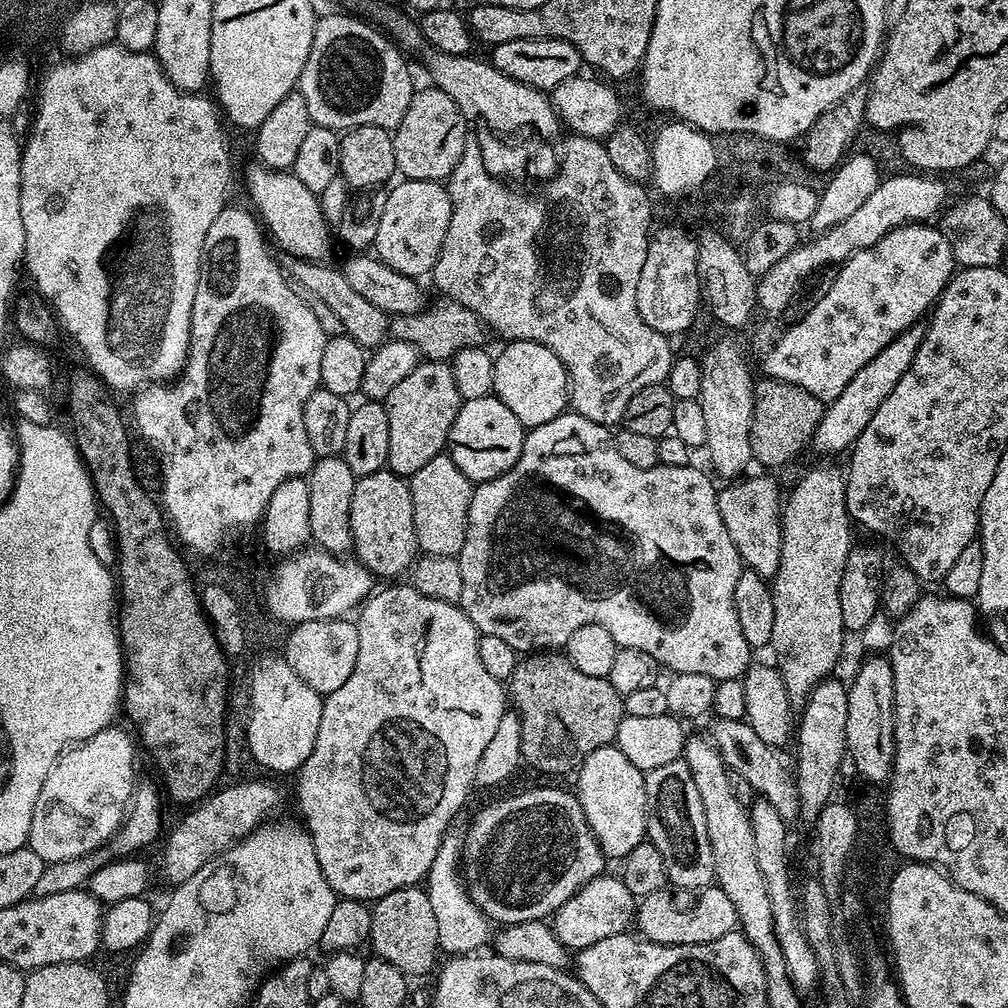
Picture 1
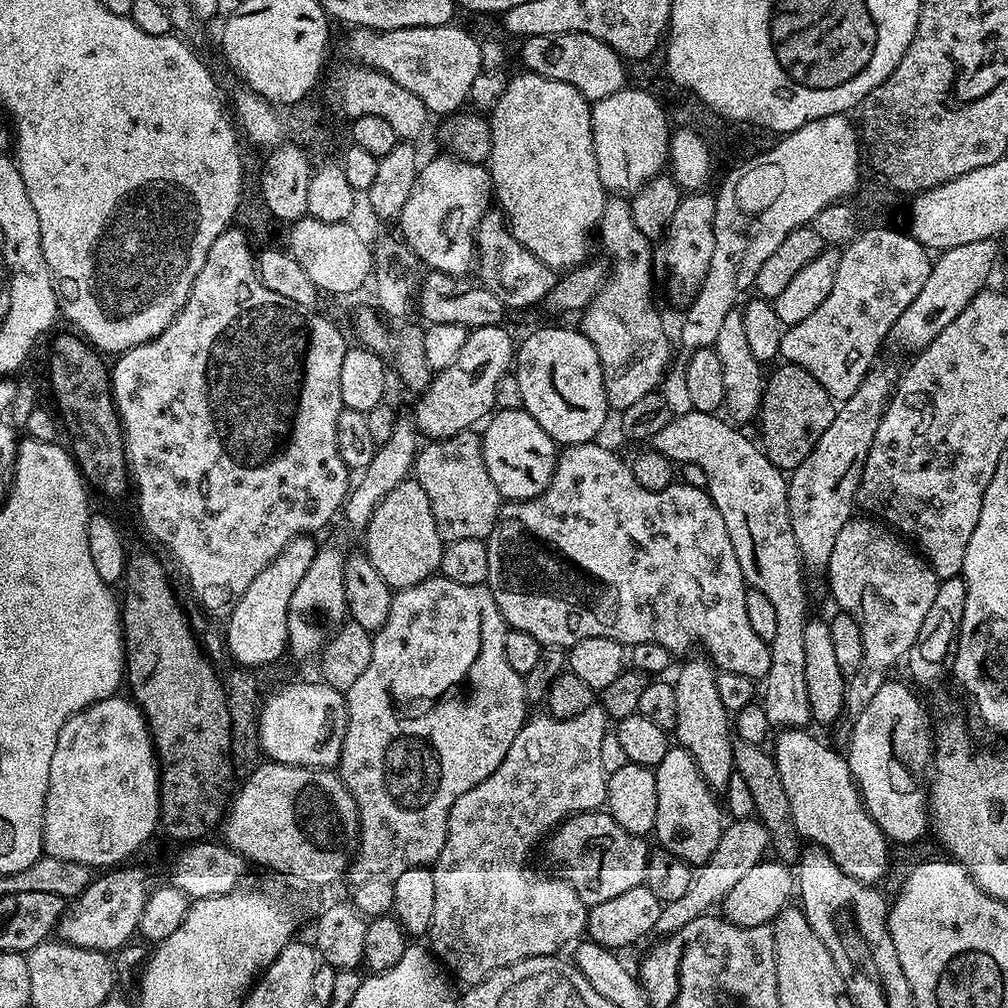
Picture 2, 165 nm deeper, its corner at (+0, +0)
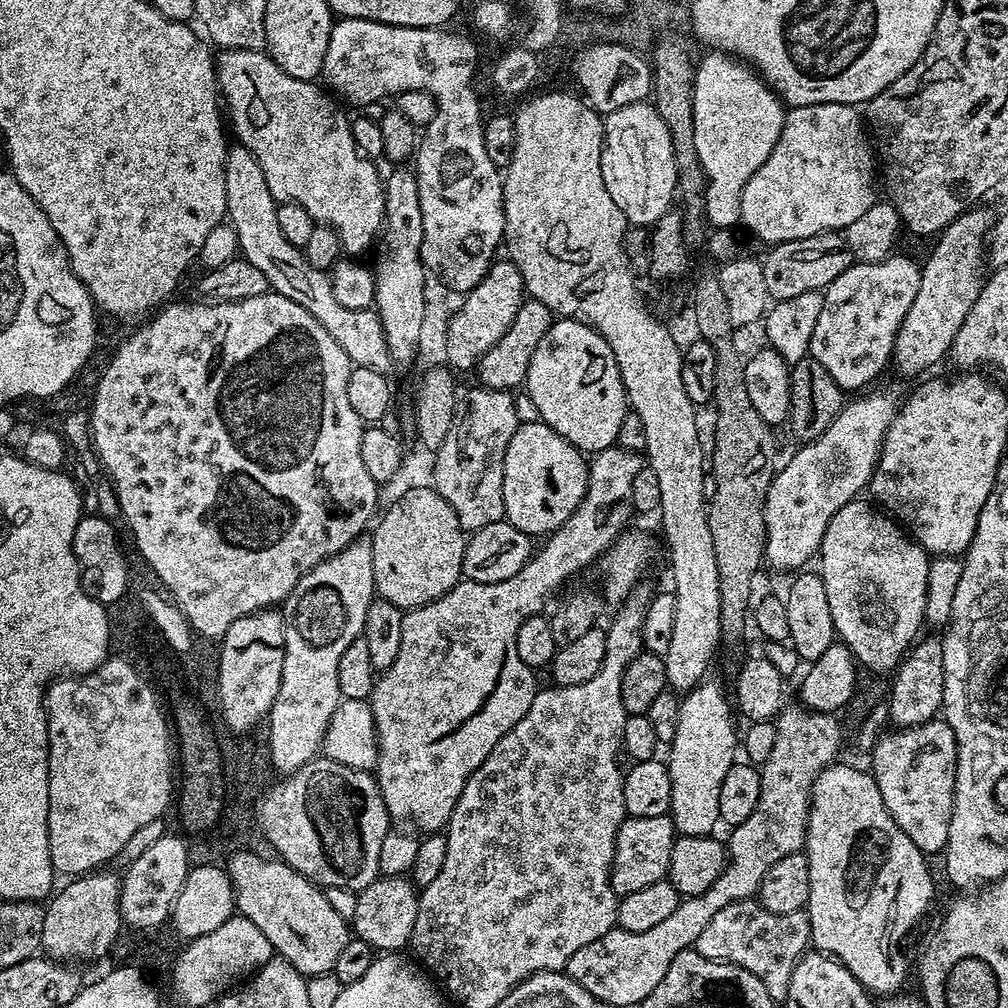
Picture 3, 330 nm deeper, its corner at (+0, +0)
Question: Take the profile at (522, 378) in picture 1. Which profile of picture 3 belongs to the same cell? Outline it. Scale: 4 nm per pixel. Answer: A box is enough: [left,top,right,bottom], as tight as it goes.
[524,319,629,454]

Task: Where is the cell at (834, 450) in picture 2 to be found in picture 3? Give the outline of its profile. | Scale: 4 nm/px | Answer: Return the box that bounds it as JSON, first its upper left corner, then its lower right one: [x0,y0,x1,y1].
[892,206,994,376]

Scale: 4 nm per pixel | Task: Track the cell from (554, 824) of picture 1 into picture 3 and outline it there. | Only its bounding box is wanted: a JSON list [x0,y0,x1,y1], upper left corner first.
[610,815,677,897]

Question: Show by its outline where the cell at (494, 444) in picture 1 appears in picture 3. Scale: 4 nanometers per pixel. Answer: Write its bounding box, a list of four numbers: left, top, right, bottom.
[502,424,588,538]

